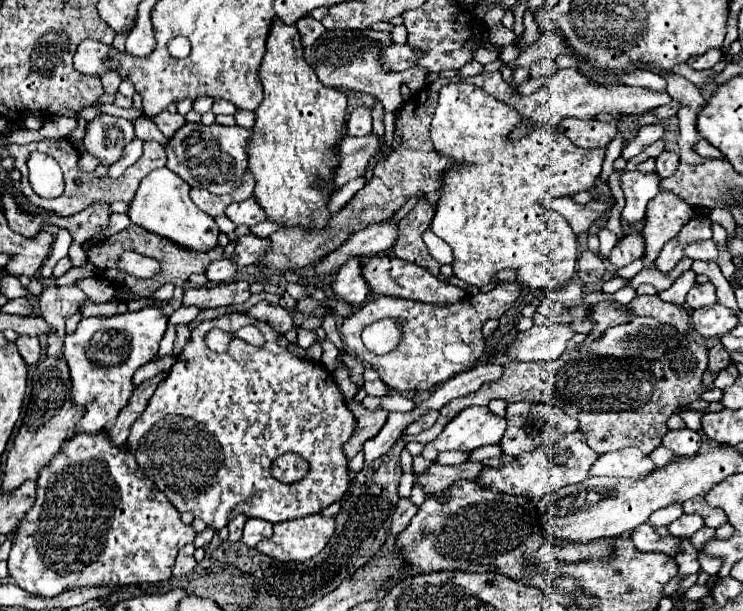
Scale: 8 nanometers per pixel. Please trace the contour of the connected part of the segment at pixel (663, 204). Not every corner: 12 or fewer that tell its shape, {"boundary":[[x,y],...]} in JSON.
{"boundary":[[660,189],[646,207],[644,263],[654,263],[694,215],[686,201]]}

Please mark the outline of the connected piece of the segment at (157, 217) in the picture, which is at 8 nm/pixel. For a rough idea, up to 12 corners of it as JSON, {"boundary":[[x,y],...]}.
{"boundary":[[168,167],[142,179],[132,223],[194,251],[216,221]]}

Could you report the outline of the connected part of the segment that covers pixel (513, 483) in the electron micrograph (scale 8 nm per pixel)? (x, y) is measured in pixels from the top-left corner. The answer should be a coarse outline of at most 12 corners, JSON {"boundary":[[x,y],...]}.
{"boundary":[[582,431],[536,447],[502,469],[486,489],[532,501],[580,483],[598,453]]}

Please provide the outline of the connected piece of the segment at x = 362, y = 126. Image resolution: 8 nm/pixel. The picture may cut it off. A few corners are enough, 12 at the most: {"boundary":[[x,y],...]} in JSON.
{"boundary":[[356,107],[346,123],[348,135],[370,135],[372,109]]}

